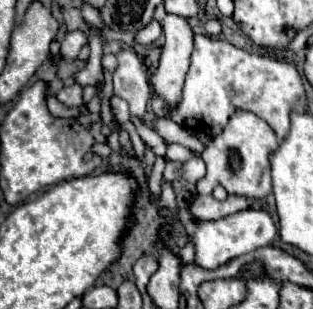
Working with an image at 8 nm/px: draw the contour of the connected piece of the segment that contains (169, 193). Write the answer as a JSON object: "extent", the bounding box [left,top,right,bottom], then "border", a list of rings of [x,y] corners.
{"extent":[160,181,276,269],"border":[[[162,181],[160,207],[178,213],[178,221],[186,227],[190,239],[196,245],[196,257],[194,257],[194,261],[200,267],[206,267],[206,269],[214,269],[214,267],[224,265],[226,261],[230,261],[234,257],[240,257],[240,255],[250,253],[250,251],[254,251],[258,247],[270,245],[272,239],[274,239],[274,235],[276,235],[276,225],[274,225],[270,213],[264,211],[264,209],[252,209],[252,207],[242,209],[242,211],[232,213],[232,215],[226,215],[222,219],[216,219],[216,221],[202,221],[202,225],[194,225],[192,219],[190,219],[190,211],[178,209],[174,189],[172,189],[172,185],[168,181]]]}

